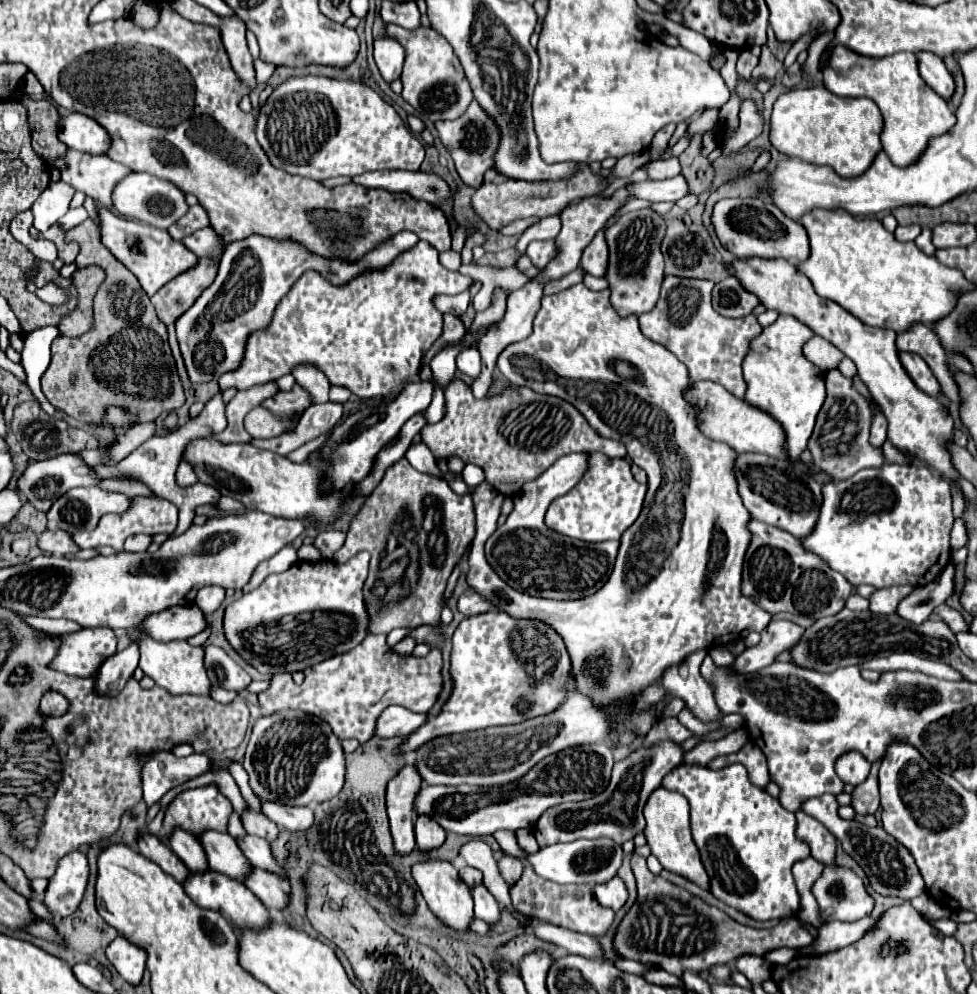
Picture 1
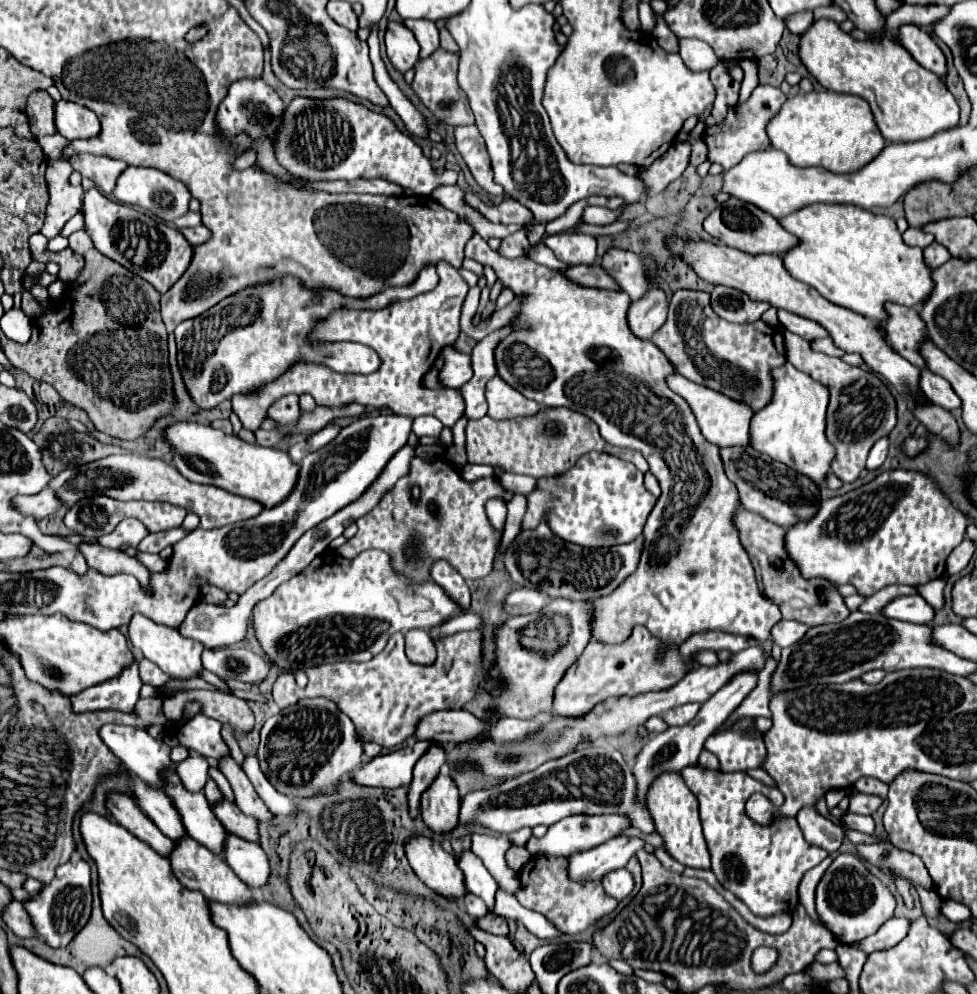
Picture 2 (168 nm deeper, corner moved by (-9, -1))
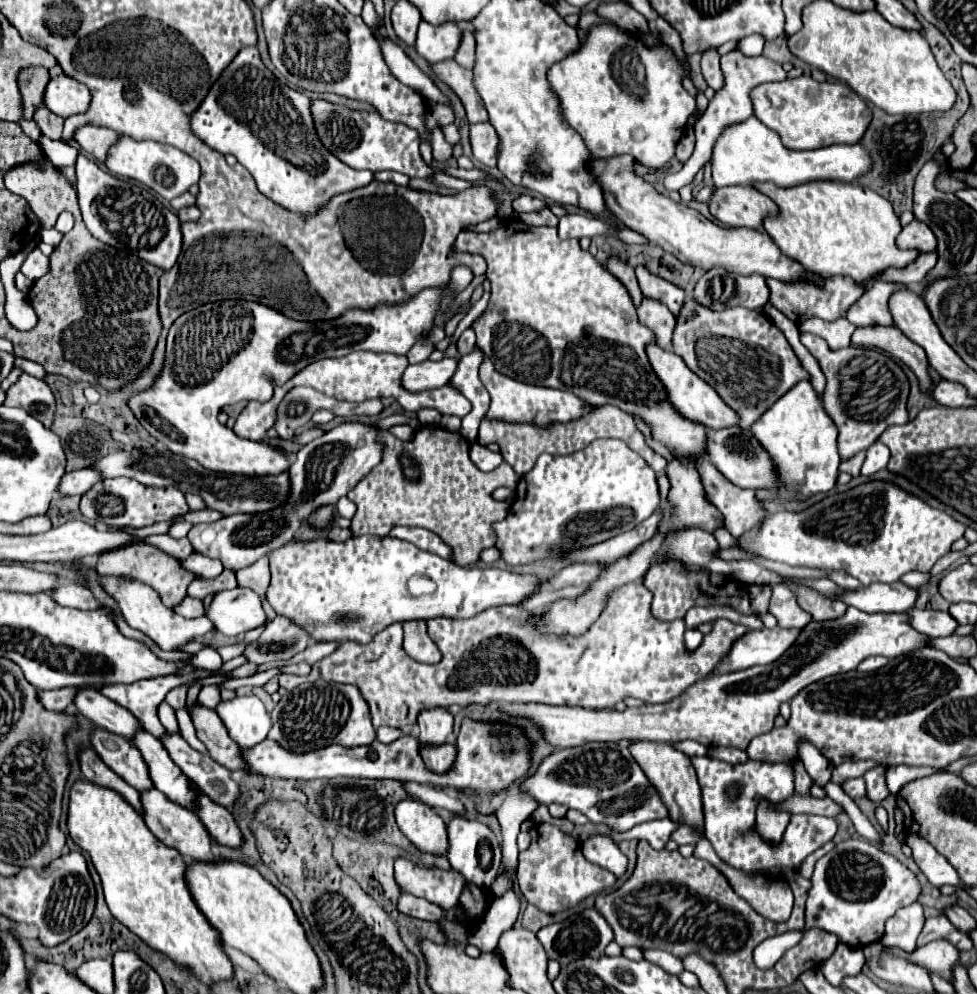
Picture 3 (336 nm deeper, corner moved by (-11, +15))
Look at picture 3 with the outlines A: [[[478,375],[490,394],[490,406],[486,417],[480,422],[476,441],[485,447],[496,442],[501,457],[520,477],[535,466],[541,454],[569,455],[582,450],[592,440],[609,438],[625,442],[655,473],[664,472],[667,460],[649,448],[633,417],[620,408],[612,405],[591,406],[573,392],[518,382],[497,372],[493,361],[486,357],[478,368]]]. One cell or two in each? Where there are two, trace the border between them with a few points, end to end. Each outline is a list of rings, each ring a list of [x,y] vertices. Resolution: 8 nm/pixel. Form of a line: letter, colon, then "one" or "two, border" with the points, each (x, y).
A: two, border (591, 406), (578, 418), (569, 422), (553, 422), (547, 426), (486, 417)

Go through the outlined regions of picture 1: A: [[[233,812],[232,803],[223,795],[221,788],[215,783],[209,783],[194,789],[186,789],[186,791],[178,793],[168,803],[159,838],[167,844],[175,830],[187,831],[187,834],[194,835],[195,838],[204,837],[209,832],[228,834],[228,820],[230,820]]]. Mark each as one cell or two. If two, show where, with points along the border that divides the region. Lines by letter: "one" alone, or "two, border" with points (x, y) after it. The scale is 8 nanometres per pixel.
A: one

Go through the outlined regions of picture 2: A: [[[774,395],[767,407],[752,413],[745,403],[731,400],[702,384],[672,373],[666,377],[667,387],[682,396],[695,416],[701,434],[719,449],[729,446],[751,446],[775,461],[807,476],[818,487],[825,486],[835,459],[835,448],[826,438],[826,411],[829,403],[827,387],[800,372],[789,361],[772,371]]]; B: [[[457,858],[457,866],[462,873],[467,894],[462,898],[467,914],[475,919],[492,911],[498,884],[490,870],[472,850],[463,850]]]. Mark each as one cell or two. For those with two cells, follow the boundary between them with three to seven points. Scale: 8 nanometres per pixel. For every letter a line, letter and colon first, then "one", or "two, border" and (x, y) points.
A: two, border (754, 413), (748, 428), (750, 444)
B: two, border (468, 893), (476, 895), (489, 911)

